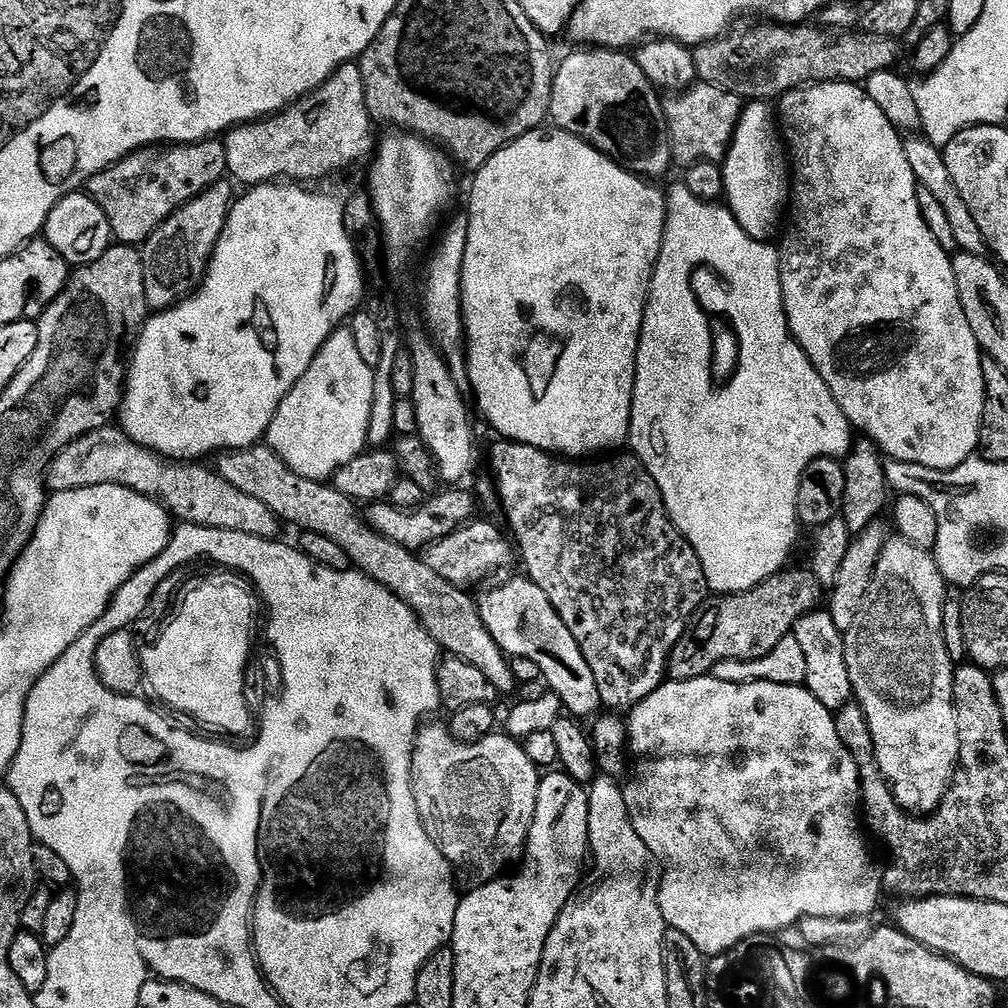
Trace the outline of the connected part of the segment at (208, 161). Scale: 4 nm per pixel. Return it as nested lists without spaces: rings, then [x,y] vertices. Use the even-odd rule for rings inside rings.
[[[223,139],[200,140],[196,144],[169,144],[140,148],[88,179],[88,195],[102,206],[106,222],[119,243],[142,246],[186,202],[198,198],[210,186],[225,179],[226,150]]]

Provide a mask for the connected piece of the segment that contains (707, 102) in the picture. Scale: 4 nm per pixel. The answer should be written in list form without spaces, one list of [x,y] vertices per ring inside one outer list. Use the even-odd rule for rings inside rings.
[[[699,82],[682,93],[669,95],[663,101],[663,106],[673,161],[683,166],[701,162],[720,164],[728,153],[728,147],[732,145],[744,105],[745,101],[738,94]]]

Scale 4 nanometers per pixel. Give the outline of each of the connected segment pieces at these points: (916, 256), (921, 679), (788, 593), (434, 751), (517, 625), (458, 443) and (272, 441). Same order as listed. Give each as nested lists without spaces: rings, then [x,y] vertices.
[[[813,84],[786,93],[778,101],[778,127],[790,153],[790,211],[786,216],[786,227],[779,237],[778,251],[782,298],[792,337],[799,342],[802,351],[818,370],[830,394],[834,394],[849,424],[857,433],[874,441],[885,457],[914,462],[918,466],[930,466],[934,470],[958,467],[969,460],[980,447],[980,423],[984,409],[982,351],[979,342],[975,340],[974,331],[970,330],[962,303],[959,302],[952,256],[942,250],[938,242],[934,242],[934,234],[930,234],[922,218],[916,197],[916,175],[914,170],[910,170],[901,133],[897,132],[890,118],[882,114],[882,109],[874,102],[874,98],[870,98],[858,84]]]
[[[898,534],[889,535],[878,558],[862,610],[854,626],[844,633],[846,670],[850,670],[852,695],[866,714],[876,765],[892,787],[898,806],[909,814],[931,814],[948,793],[960,758],[960,735],[954,698],[954,665],[942,638],[942,610],[946,585],[936,557]]]
[[[785,567],[777,576],[748,592],[716,594],[705,599],[674,646],[668,659],[667,675],[673,680],[693,680],[711,674],[714,666],[723,660],[757,660],[770,654],[806,613],[817,611],[819,604],[816,603],[822,595],[818,578],[814,578],[812,571],[807,567],[792,567]]]
[[[425,723],[417,732],[416,745],[412,751],[412,789],[414,790],[414,802],[418,806],[418,818],[422,818],[422,826],[426,830],[426,834],[430,834],[434,846],[438,846],[438,850],[442,850],[449,866],[452,867],[455,883],[464,890],[480,888],[483,884],[489,884],[490,881],[505,875],[523,857],[528,847],[530,826],[534,822],[534,806],[538,802],[538,786],[542,772],[534,762],[530,762],[530,758],[526,758],[523,743],[507,734],[501,734],[501,736],[491,734],[473,744],[463,744],[451,736],[449,729],[443,723],[442,725],[432,723]]]
[[[527,578],[508,580],[478,600],[478,609],[490,638],[494,638],[504,655],[530,658],[530,662],[538,665],[543,683],[548,683],[555,695],[561,698],[598,697],[598,682],[594,682],[594,674],[586,658],[582,658],[582,650],[578,642],[574,642],[574,634],[566,630],[566,622],[558,618],[554,606],[550,606],[550,598],[542,594],[534,581]]]
[[[420,332],[406,340],[414,366],[414,390],[410,399],[416,411],[416,431],[432,456],[437,477],[443,483],[445,480],[445,485],[456,486],[464,482],[472,468],[472,422],[464,406],[464,394],[454,382],[448,364],[431,339]]]
[[[340,326],[332,331],[330,338],[318,350],[310,368],[282,398],[278,410],[268,427],[266,437],[267,447],[290,466],[302,478],[310,478],[321,482],[327,481],[336,475],[336,471],[346,462],[365,451],[368,444],[368,427],[370,426],[370,406],[374,402],[374,370],[366,366],[366,362],[358,355],[358,346],[354,343],[354,334],[351,327]]]

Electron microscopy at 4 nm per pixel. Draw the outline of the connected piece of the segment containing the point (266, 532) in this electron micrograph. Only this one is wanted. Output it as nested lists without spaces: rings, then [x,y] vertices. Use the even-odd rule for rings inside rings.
[[[119,426],[99,428],[66,446],[52,459],[46,473],[46,488],[49,493],[65,492],[66,490],[82,490],[90,486],[106,486],[117,484],[126,486],[143,496],[151,496],[156,503],[164,507],[169,517],[175,518],[180,524],[193,524],[203,528],[214,530],[230,530],[250,534],[254,538],[275,541],[282,529],[280,517],[275,516],[266,506],[266,502],[258,502],[258,498],[250,498],[248,494],[242,494],[242,490],[230,486],[224,478],[218,475],[211,467],[203,468],[200,462],[177,462],[159,456],[140,444],[135,444],[132,439]]]

